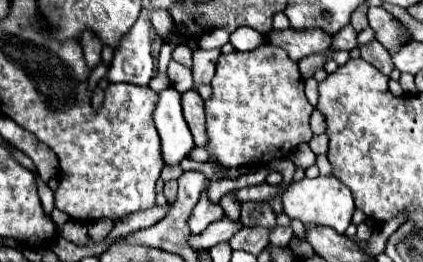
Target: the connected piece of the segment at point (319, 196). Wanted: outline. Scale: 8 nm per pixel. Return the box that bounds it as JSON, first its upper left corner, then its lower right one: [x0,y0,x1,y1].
[282,175,354,233]

